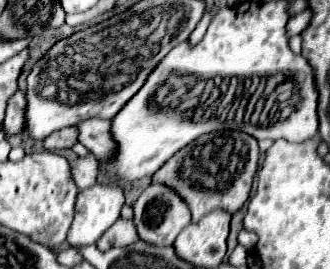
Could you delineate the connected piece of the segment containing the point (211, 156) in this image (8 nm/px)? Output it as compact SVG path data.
M215 131L177 151L177 155L173 155L157 175L153 175L153 181L173 187L185 203L189 203L193 221L213 209L235 213L249 199L253 177L259 169L259 157L259 145L251 135L241 131Z

